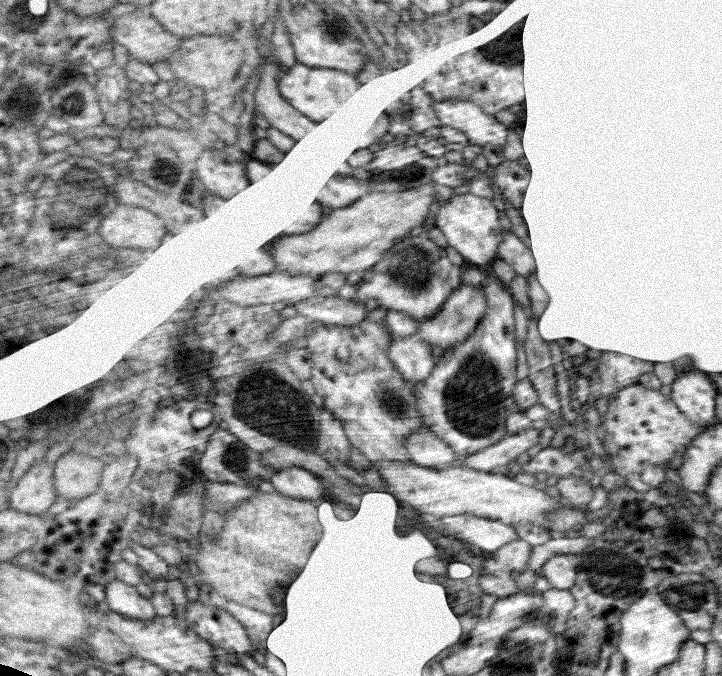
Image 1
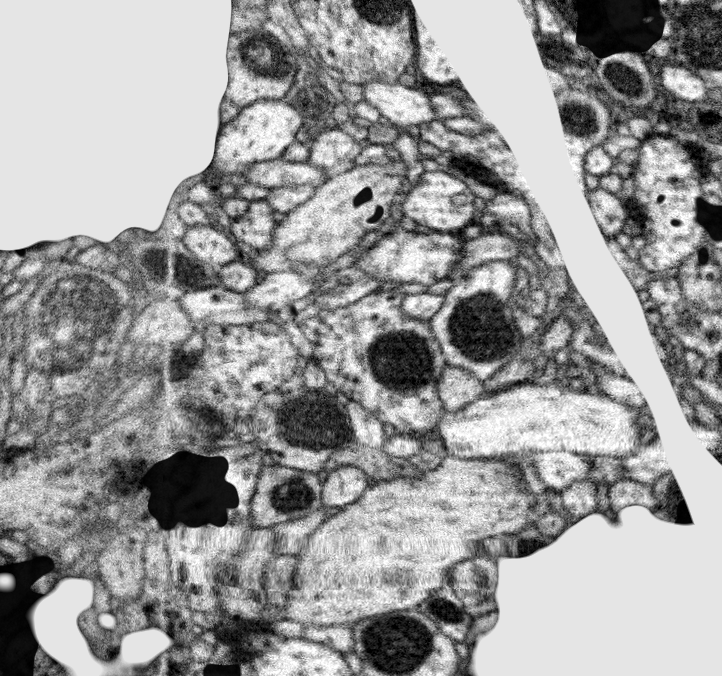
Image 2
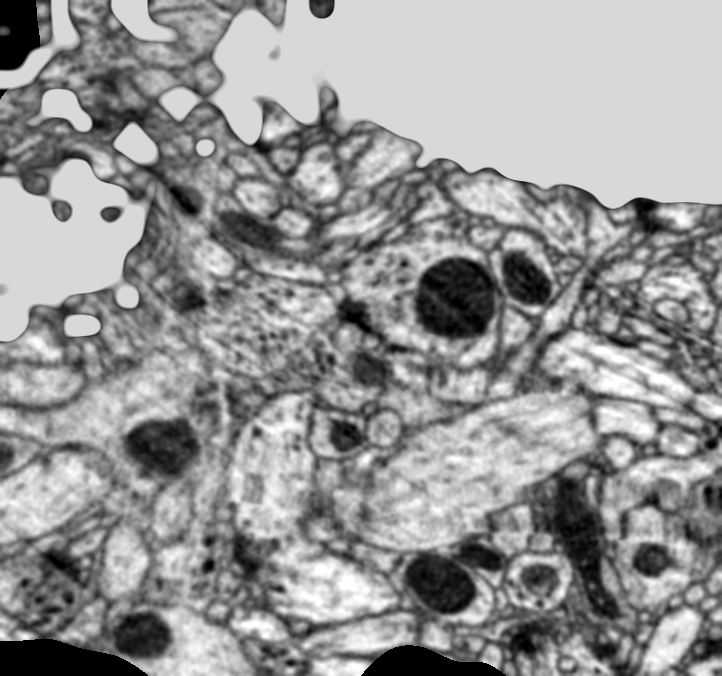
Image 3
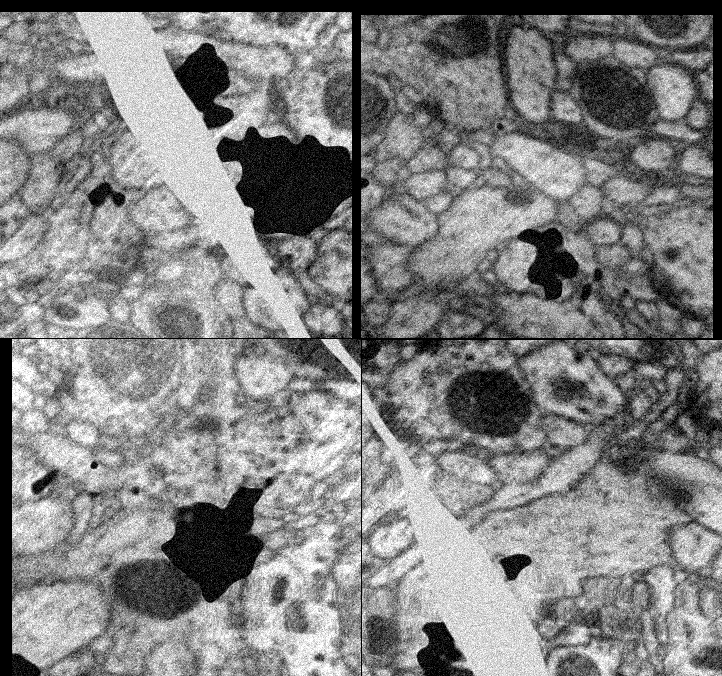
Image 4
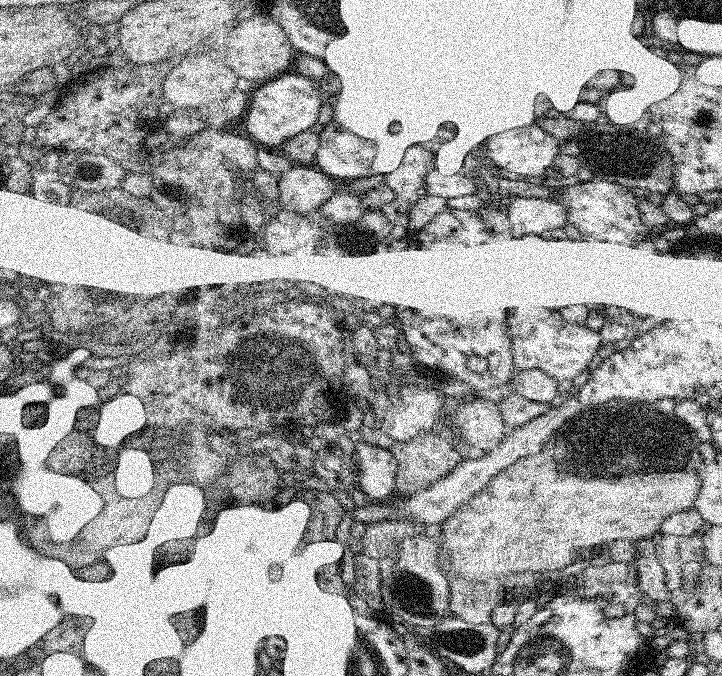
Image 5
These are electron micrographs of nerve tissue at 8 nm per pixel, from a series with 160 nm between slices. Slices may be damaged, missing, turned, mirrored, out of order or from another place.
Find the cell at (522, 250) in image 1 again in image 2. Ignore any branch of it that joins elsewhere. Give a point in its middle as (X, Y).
(506, 206)

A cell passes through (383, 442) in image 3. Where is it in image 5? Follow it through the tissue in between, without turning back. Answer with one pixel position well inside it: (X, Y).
(377, 471)

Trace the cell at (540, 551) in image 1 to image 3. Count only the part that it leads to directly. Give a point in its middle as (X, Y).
(709, 406)

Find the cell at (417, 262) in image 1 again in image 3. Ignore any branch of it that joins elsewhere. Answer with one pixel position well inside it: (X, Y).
(564, 226)

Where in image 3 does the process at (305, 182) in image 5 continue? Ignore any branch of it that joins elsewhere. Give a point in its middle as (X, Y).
(255, 197)

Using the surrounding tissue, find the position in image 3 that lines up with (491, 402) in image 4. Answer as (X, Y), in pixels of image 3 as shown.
(467, 296)

